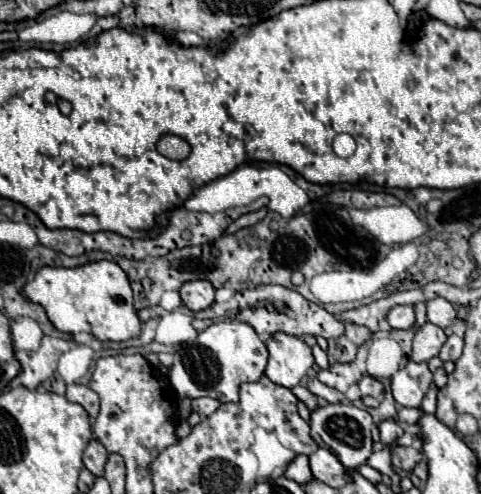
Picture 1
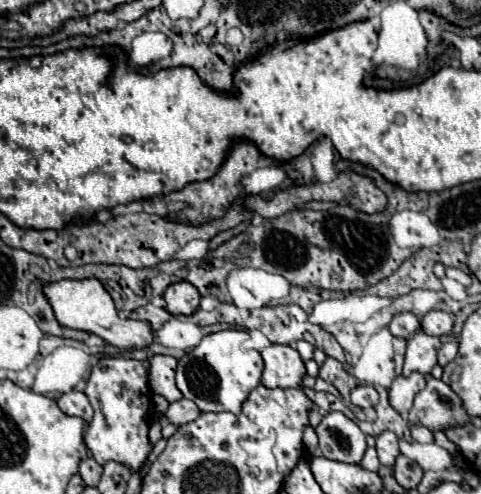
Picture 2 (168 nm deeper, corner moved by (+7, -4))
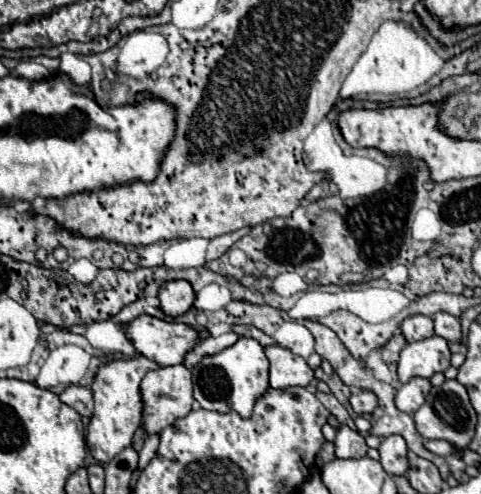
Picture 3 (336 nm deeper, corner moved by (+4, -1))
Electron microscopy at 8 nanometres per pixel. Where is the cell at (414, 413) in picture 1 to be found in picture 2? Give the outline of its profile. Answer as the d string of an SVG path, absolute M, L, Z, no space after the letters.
M412 424L410 426L410 432L412 432L412 438L416 440L416 442L434 442L432 440L432 432L426 428L426 426L422 426L422 424Z

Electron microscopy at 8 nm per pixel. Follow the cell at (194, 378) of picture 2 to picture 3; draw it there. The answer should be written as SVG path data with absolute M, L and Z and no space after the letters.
M241 337L233 347L221 351L219 355L205 357L193 369L195 383L195 399L203 409L209 411L237 411L243 419L247 419L253 411L253 405L263 393L269 389L269 361L263 353L263 347L249 337Z

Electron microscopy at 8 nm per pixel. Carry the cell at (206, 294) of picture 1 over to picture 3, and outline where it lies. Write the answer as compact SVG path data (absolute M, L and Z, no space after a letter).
M167 281L159 289L159 309L165 315L177 317L191 309L195 301L195 293L187 281Z

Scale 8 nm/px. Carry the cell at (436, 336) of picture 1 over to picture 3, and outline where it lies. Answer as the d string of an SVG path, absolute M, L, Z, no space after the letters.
M437 335L423 341L407 343L397 363L399 381L407 383L413 377L429 379L435 373L443 373L449 367L449 359L451 351L447 347L447 341Z

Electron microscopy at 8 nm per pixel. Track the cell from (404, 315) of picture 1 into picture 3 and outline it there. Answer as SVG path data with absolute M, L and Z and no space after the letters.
M425 315L407 317L401 323L401 331L403 331L407 341L419 341L419 339L427 339L427 337L435 335L433 333L433 319L425 317Z

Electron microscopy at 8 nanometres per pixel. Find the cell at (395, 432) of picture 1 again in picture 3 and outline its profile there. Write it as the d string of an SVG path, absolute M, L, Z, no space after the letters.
M399 435L385 437L379 445L381 465L389 475L405 475L409 461L407 461L407 443Z

